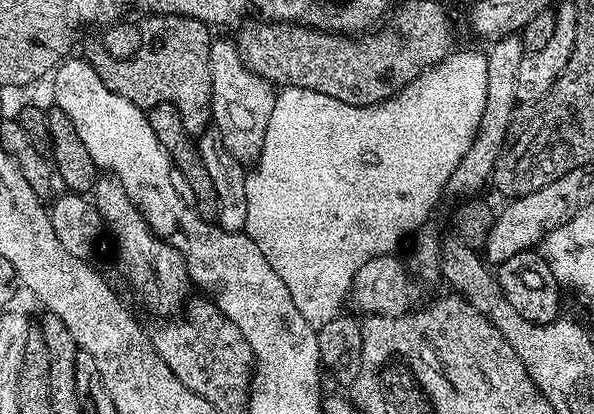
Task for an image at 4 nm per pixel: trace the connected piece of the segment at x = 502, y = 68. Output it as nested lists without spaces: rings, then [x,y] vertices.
[[[520,34],[508,35],[496,40],[493,47],[487,51],[487,101],[483,107],[483,117],[479,123],[479,129],[473,138],[471,149],[459,161],[455,173],[449,178],[448,194],[456,197],[477,197],[482,194],[485,183],[493,178],[493,170],[499,161],[501,152],[509,138],[509,126],[513,120],[513,113],[519,106],[519,100],[515,93],[515,81],[519,81],[519,69],[523,65],[523,57],[527,54],[525,40]]]

